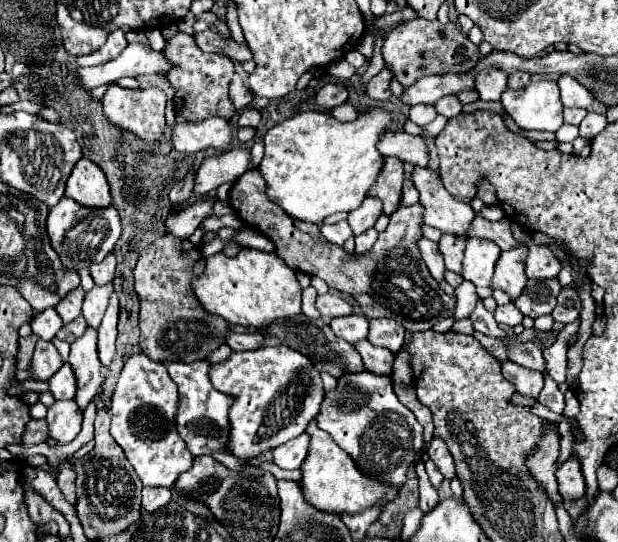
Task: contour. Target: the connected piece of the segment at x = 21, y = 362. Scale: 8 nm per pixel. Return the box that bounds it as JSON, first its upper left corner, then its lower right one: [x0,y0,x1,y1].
[16,335,40,369]

